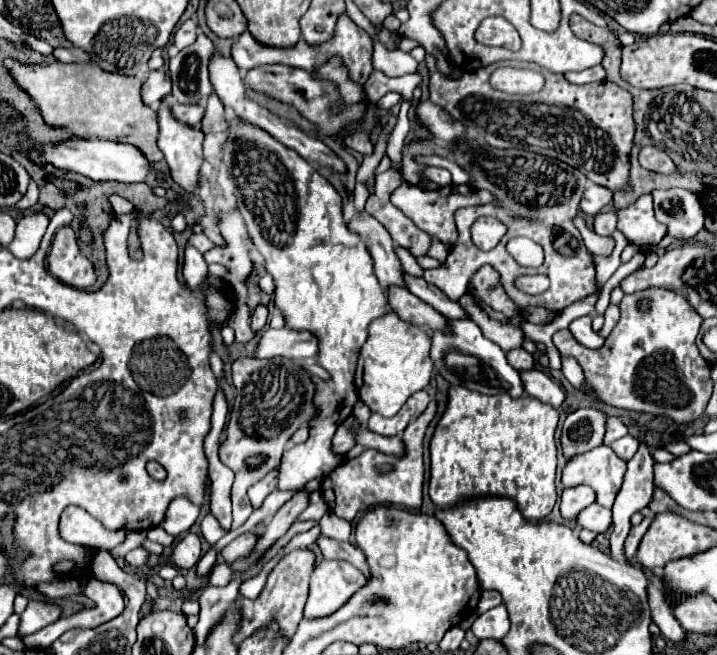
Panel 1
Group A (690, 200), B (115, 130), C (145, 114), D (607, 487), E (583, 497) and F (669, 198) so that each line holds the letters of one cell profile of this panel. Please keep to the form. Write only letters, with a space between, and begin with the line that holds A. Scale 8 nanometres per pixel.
A F
B C
D
E

